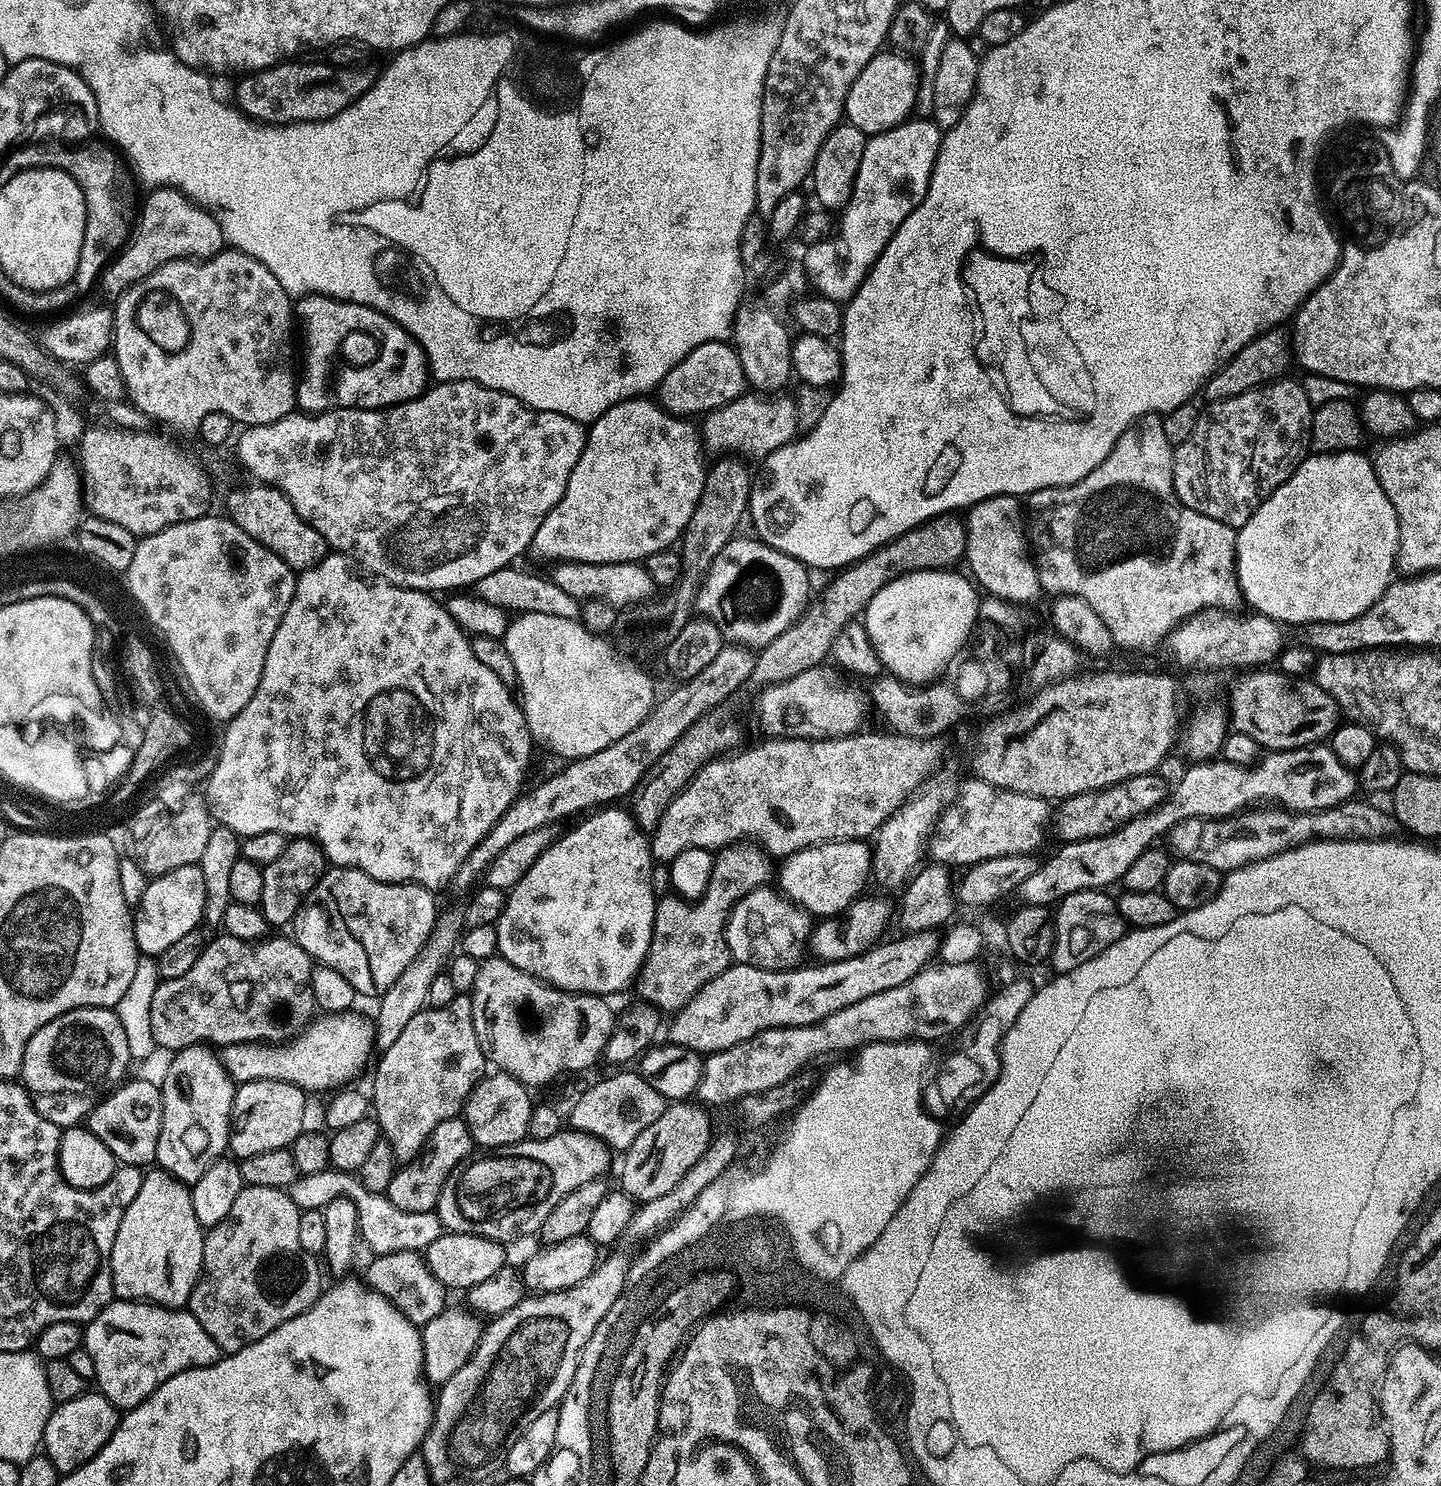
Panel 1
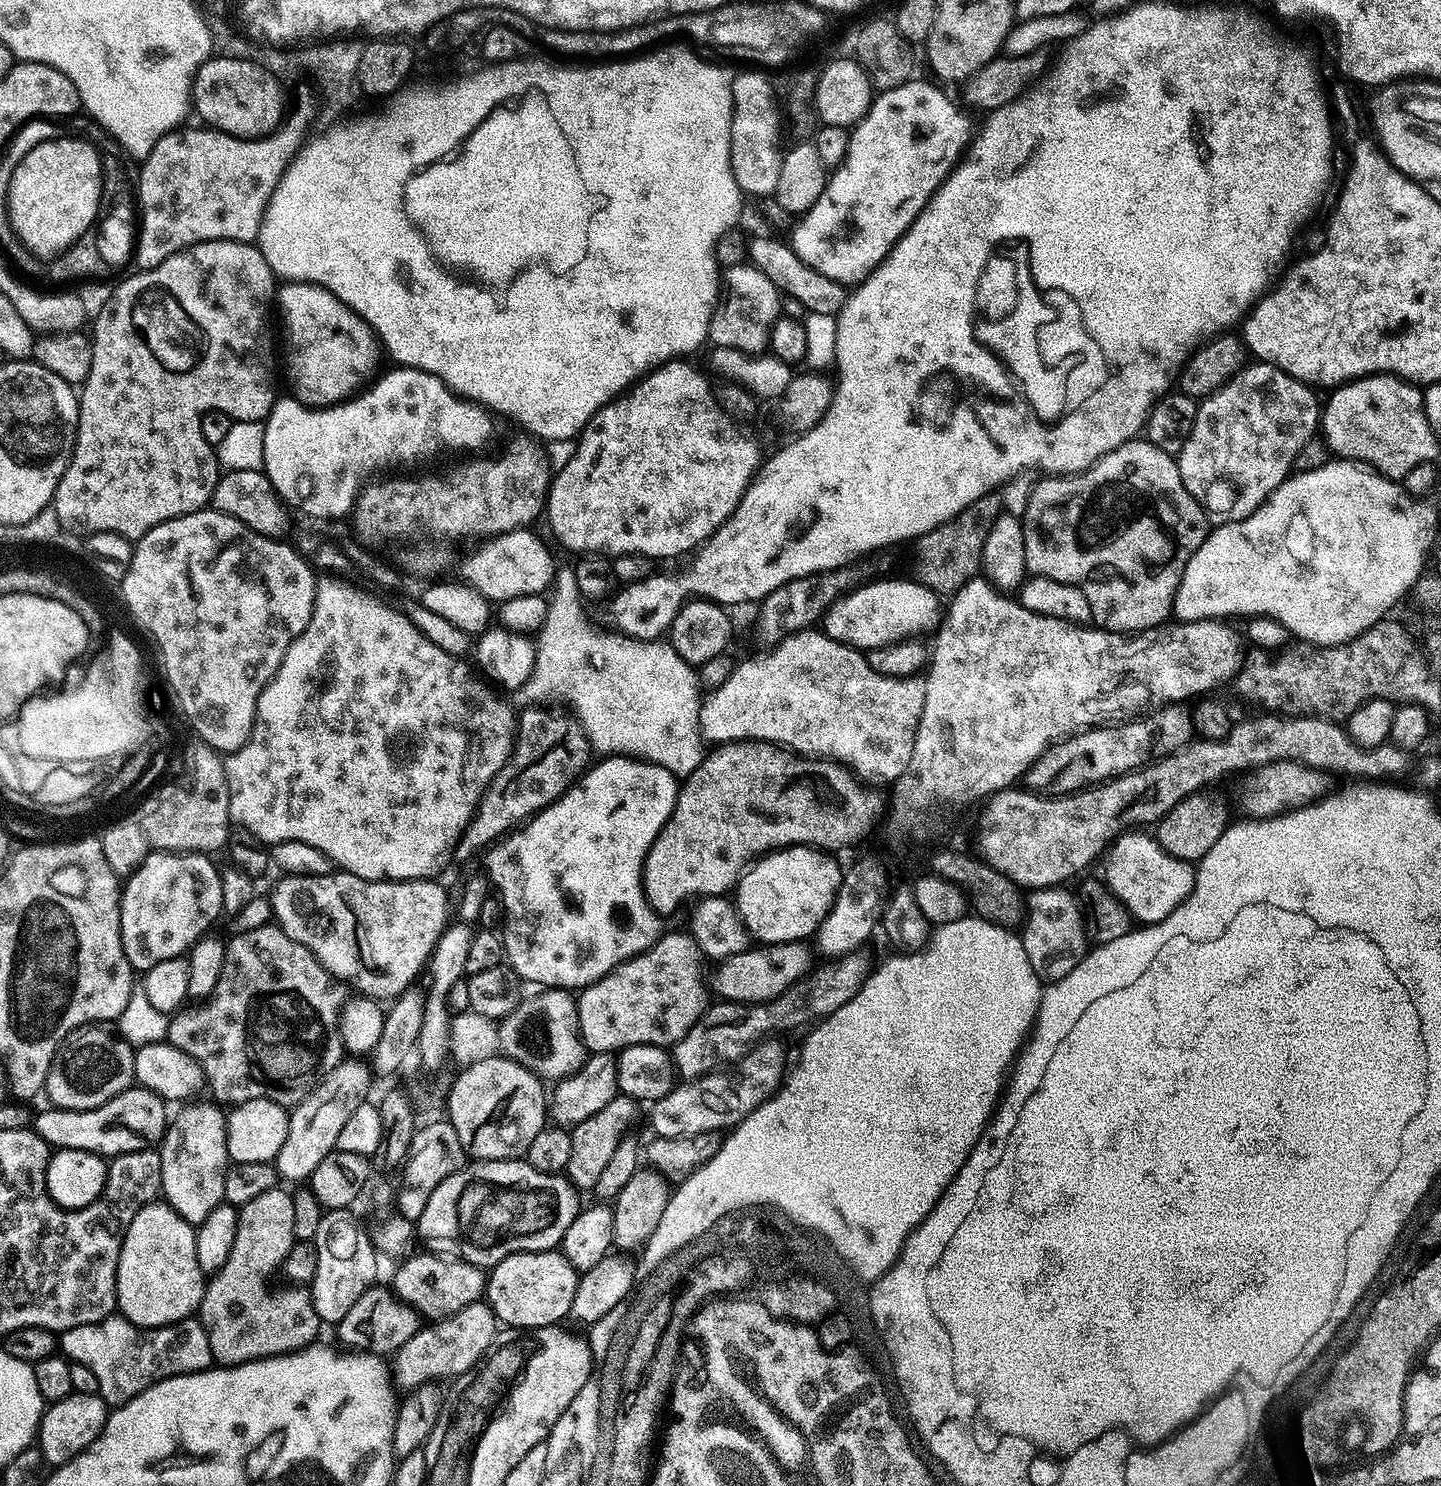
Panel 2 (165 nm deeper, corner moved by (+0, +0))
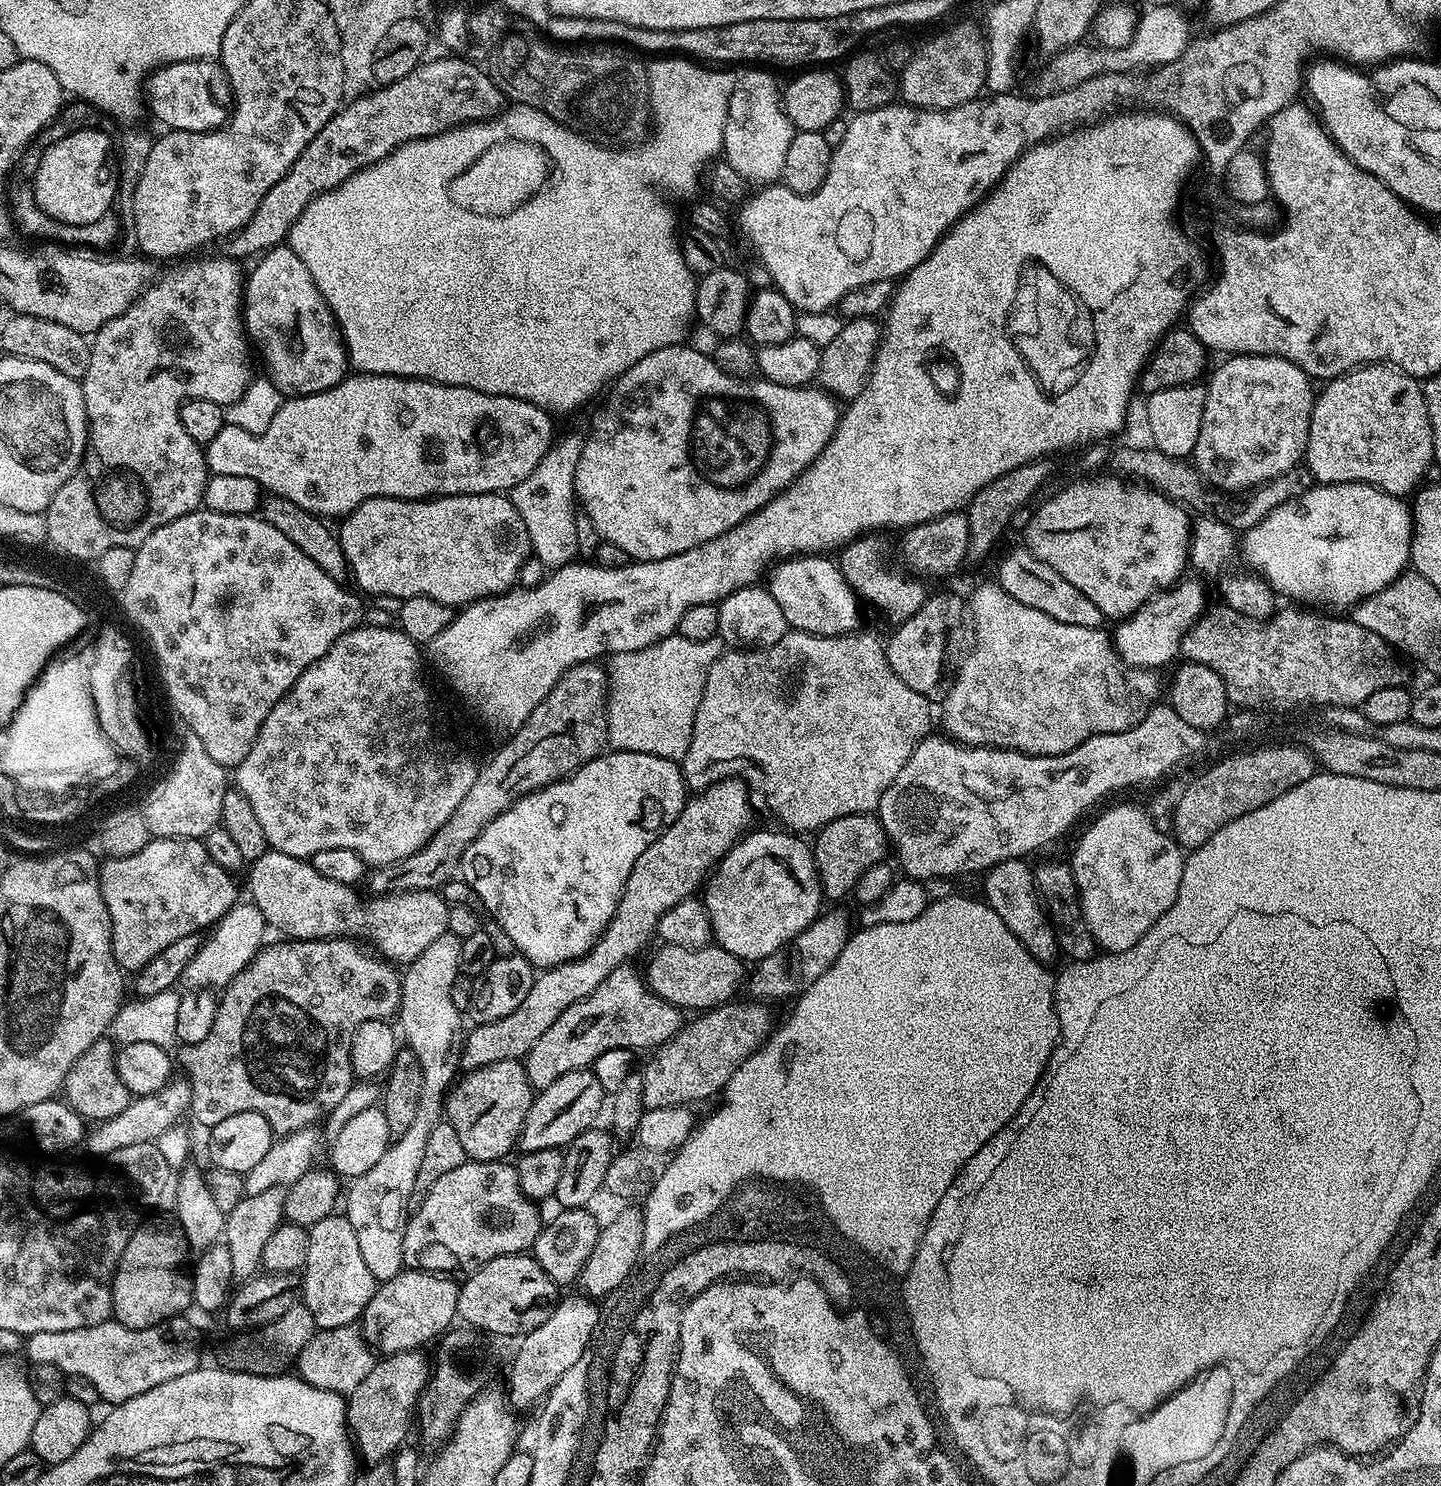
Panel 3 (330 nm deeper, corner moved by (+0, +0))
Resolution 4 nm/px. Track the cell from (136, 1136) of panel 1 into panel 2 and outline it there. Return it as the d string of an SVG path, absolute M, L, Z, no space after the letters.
M133 1086L110 1098L97 1108L82 1110L66 1110L65 1108L45 1107L45 1112L35 1113L34 1130L48 1143L49 1149L69 1148L70 1150L86 1150L105 1158L130 1154L134 1150L155 1149L160 1141L164 1139L164 1130L170 1123L170 1112L167 1112L166 1101L158 1094L139 1086Z

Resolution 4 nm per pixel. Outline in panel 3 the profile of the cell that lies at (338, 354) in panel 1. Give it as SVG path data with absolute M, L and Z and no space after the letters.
M277 246L253 264L244 281L242 315L245 333L268 367L267 379L284 398L318 394L341 384L350 372L344 335L302 258L287 246Z

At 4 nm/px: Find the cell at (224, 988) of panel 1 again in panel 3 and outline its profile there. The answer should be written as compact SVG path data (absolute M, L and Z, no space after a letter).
M289 939L287 942L280 943L284 944L269 943L261 948L260 953L228 983L227 988L223 989L218 1006L218 1018L214 1018L214 1027L210 1029L210 1034L206 1034L206 1038L202 1038L202 1042L197 1044L179 1045L180 1060L178 1056L178 1064L179 1067L181 1064L188 1071L186 1079L192 1088L190 1116L191 1118L193 1116L204 1127L204 1130L211 1130L214 1126L218 1126L218 1122L223 1122L225 1118L231 1118L233 1114L242 1114L243 1112L262 1114L262 1118L266 1118L266 1122L270 1122L272 1131L277 1137L289 1136L291 1132L313 1127L317 1122L323 1121L328 1113L334 1110L335 1104L345 1097L344 1084L354 1083L350 1050L358 1026L362 1026L362 1022L388 1020L397 1015L400 1006L401 973L398 971L397 965L390 960L381 958L375 951L369 950L359 939Z

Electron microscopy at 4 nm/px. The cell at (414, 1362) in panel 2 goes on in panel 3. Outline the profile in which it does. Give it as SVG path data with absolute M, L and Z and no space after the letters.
M423 1351L393 1352L377 1359L373 1363L370 1374L358 1382L356 1389L346 1400L348 1410L348 1427L355 1451L361 1461L368 1460L369 1465L387 1461L401 1445L408 1440L408 1427L414 1424L414 1413L417 1411L424 1387L428 1384L430 1375L430 1360L424 1357Z

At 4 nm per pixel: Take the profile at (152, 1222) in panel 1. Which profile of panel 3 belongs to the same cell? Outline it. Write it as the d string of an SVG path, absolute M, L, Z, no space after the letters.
M175 1219L141 1223L130 1238L112 1278L112 1316L127 1328L149 1328L187 1313L192 1304L192 1282L184 1259L190 1256L183 1230Z

